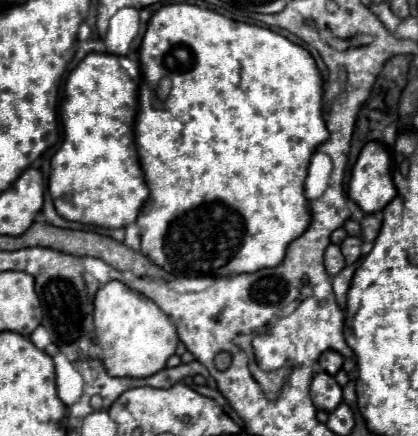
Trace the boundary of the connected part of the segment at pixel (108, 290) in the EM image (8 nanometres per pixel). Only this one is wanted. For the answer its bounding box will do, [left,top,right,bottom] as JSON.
[94,280,178,376]

